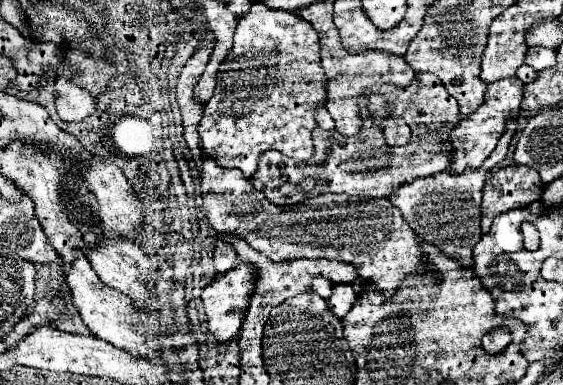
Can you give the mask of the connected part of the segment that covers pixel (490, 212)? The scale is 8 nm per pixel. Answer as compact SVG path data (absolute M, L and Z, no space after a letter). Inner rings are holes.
M521 164L499 168L483 186L483 202L481 202L481 228L483 228L483 234L489 230L493 218L497 214L513 210L513 208L525 208L529 202L541 200L541 192L543 192L543 182L539 178L539 172L535 172L535 168L521 166Z

